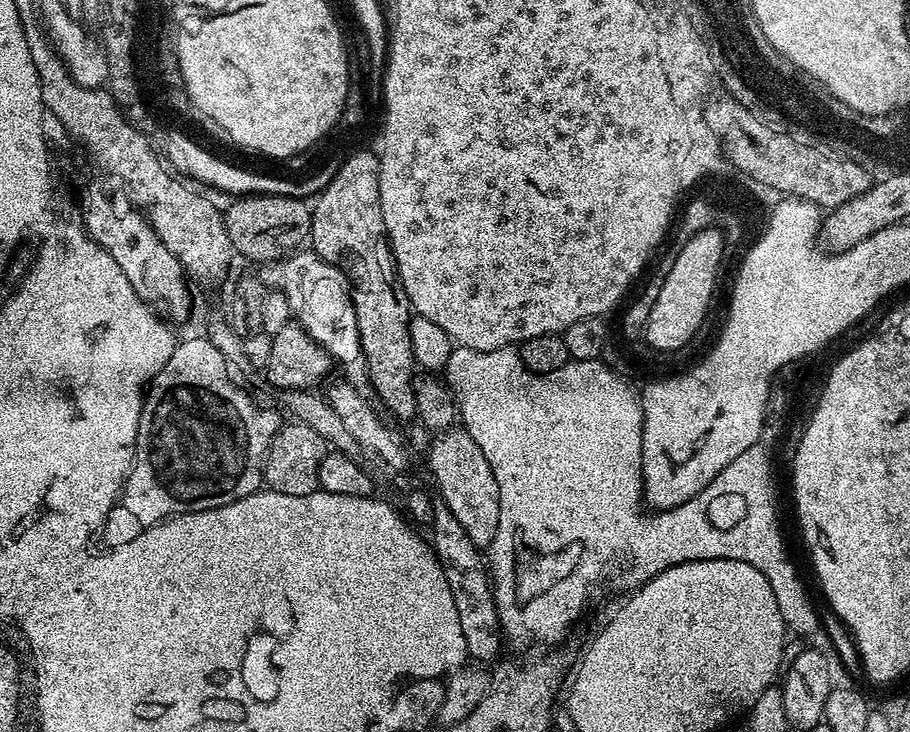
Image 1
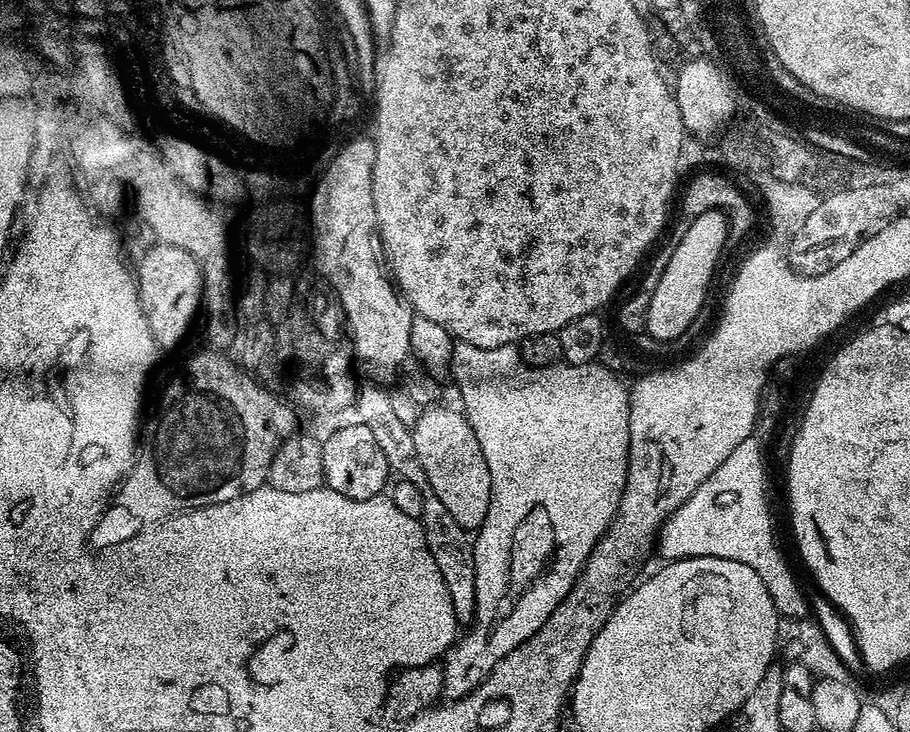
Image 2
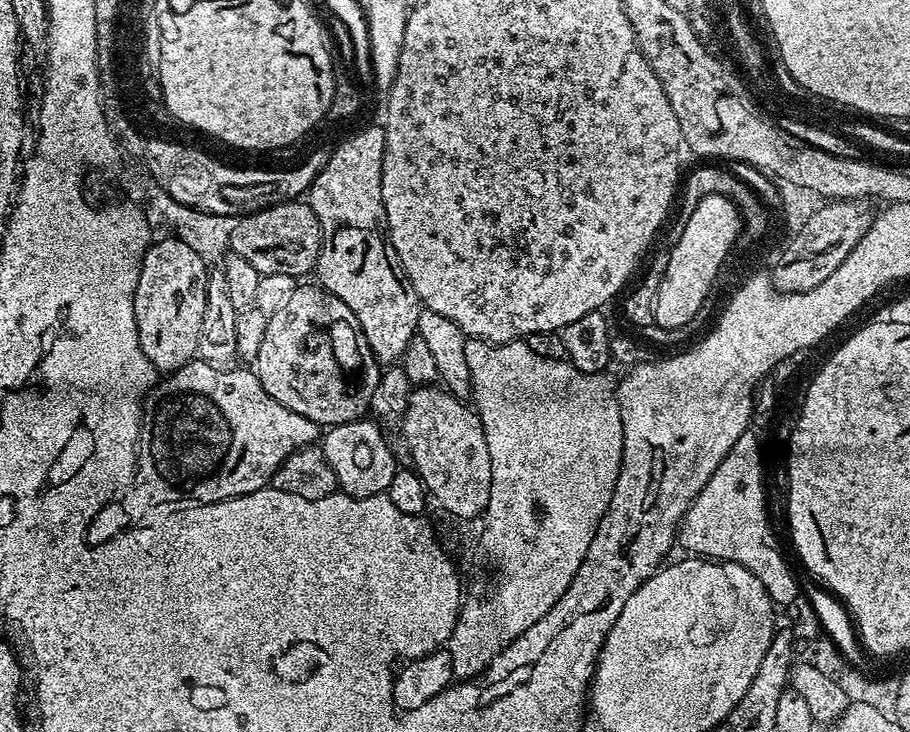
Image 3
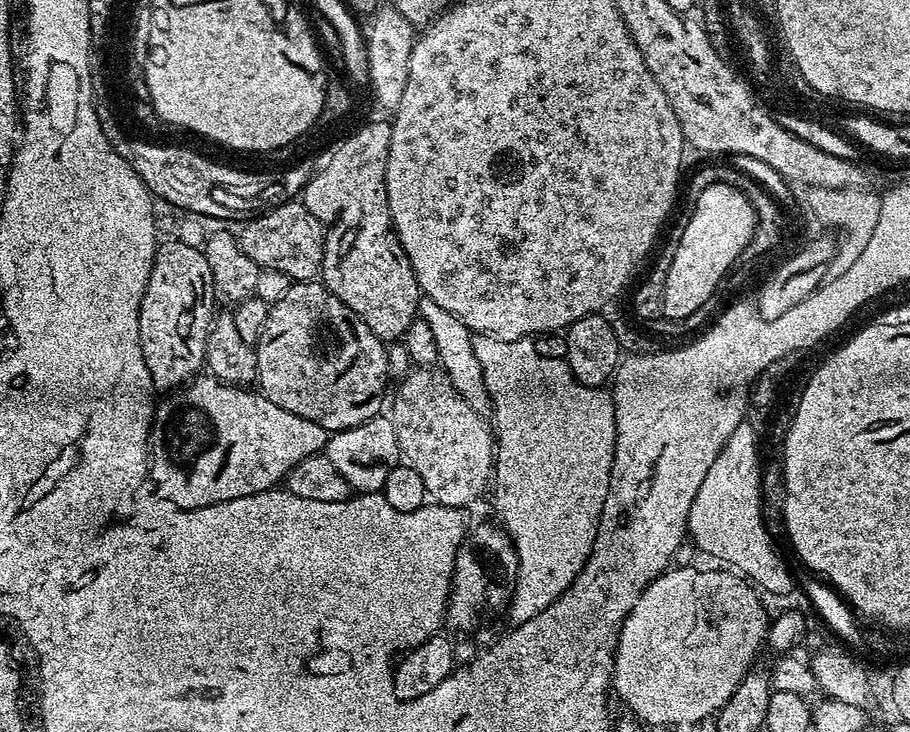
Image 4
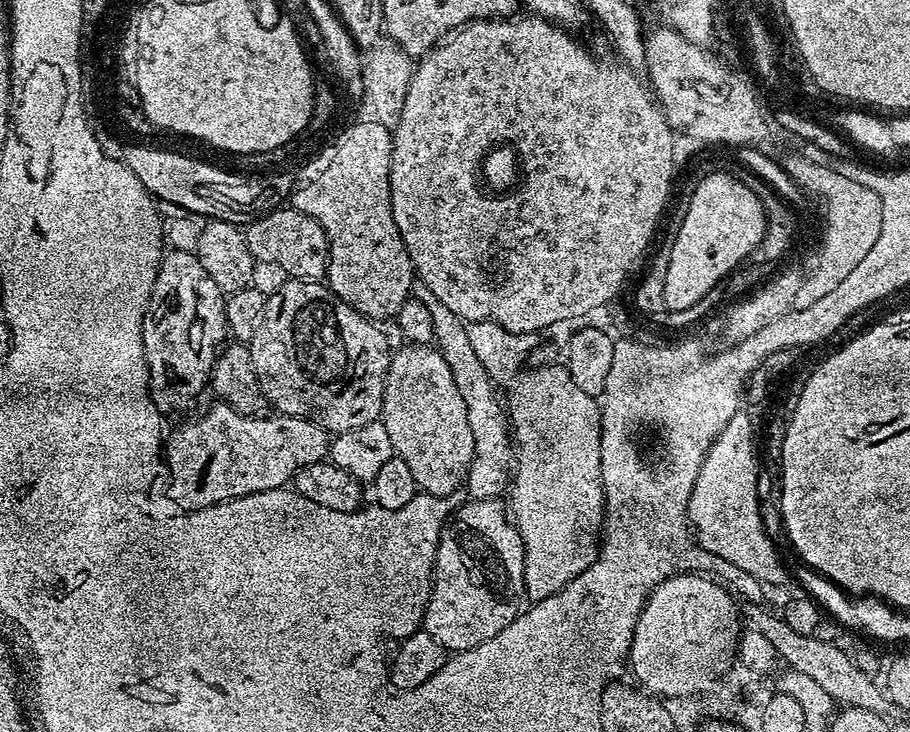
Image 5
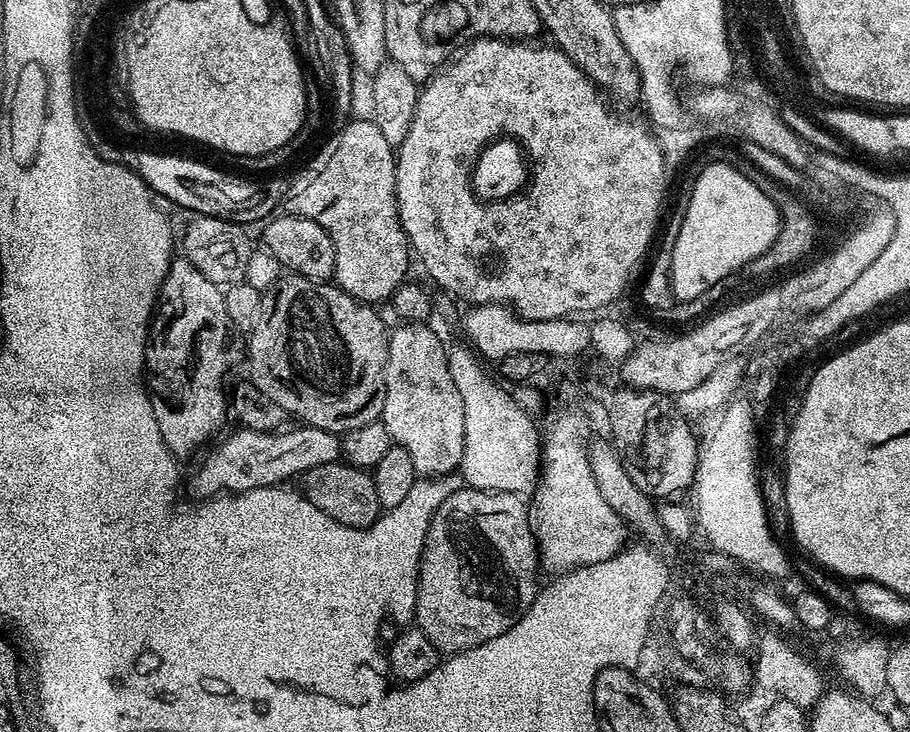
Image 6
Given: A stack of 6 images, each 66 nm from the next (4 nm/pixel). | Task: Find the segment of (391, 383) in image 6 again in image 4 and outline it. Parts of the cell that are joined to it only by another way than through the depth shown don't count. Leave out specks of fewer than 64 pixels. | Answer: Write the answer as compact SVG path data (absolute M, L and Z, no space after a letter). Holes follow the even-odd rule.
M413 367L411 369L413 372L409 374L408 377L405 378L404 381L401 382L400 385L397 386L396 388L396 397L393 398L392 400L392 412L390 411L390 419L394 422L394 430L398 434L398 446L400 447L400 455L403 457L403 459L406 461L406 464L410 467L412 467L414 470L418 472L418 475L420 478L422 478L422 482L425 484L425 490L427 492L427 495L431 497L433 501L437 504L441 504L442 507L458 507L458 508L465 508L467 509L470 504L474 503L476 499L479 498L480 495L483 494L484 492L484 487L487 486L489 487L490 481L493 479L494 476L494 436L493 433L490 431L489 425L486 423L484 425L484 420L479 411L477 409L474 409L470 407L470 405L466 402L466 398L462 398L462 394L458 394L458 390L454 390L454 386L450 382L450 378L446 375L446 373L443 372L443 370L437 370L435 367Z

